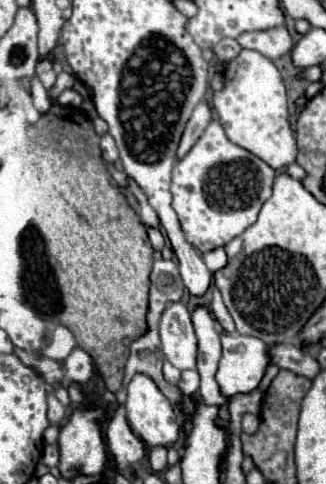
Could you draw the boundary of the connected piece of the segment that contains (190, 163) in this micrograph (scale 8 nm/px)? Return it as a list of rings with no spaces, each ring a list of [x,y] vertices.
[[[214,119],[206,127],[204,135],[196,141],[196,145],[186,153],[186,157],[180,163],[176,163],[172,169],[172,207],[180,217],[186,239],[200,253],[206,253],[216,247],[224,247],[228,241],[244,233],[244,229],[248,229],[256,221],[262,203],[272,195],[274,177],[276,171],[268,163],[264,163],[260,157],[252,155],[250,151],[238,147],[236,143],[232,143],[224,135],[222,125]]]

